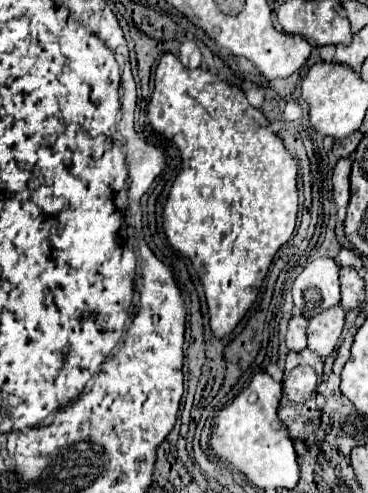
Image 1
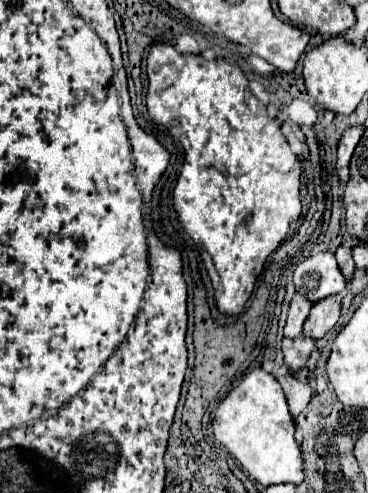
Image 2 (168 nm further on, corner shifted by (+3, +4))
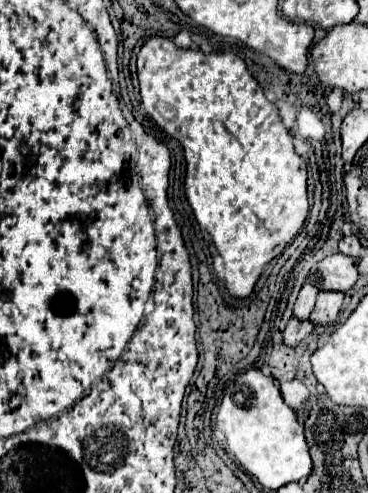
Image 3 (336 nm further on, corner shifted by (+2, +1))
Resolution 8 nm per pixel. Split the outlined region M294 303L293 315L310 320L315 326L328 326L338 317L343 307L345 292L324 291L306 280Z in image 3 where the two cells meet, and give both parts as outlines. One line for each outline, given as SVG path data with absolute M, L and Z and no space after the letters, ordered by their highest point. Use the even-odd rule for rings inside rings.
M306 280L303 285L294 303L293 315L300 320L309 320L309 315L315 307L315 301L321 290L308 280Z
M321 290L315 301L315 307L309 315L309 320L315 326L328 326L332 324L339 317L343 307L344 293Z

